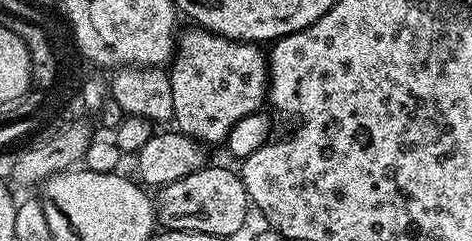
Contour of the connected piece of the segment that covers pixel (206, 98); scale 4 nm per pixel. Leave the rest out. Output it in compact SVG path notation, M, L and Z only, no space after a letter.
M196 25L190 26L190 28L190 31L182 30L178 34L175 54L167 71L171 81L172 122L175 124L176 130L182 131L187 137L196 139L202 145L210 145L209 143L221 145L226 142L229 130L237 122L242 121L249 114L262 110L267 99L269 81L267 55L258 44L243 43L239 39L228 39Z

